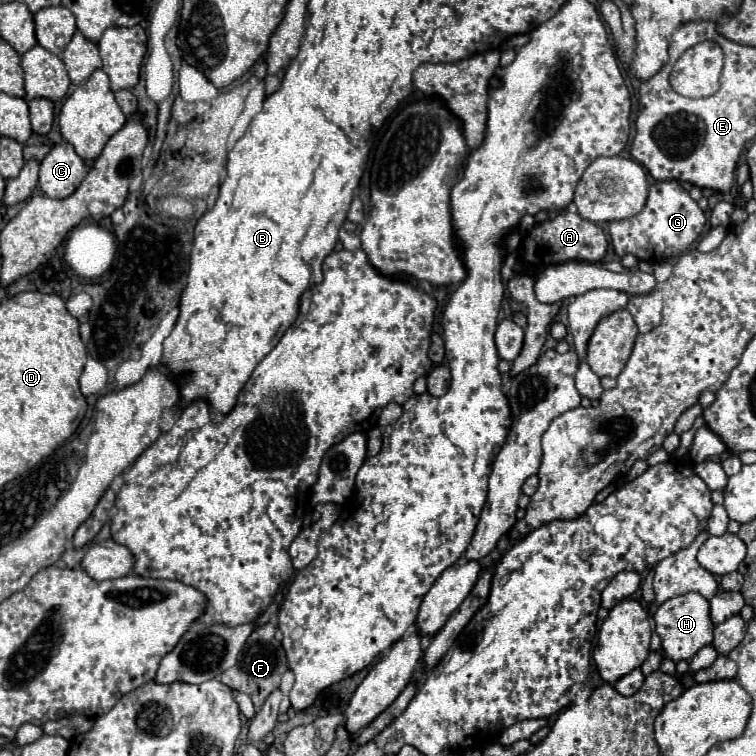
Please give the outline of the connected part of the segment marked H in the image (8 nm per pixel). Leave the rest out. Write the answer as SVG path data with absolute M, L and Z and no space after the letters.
M689 592L683 596L675 596L661 604L653 616L655 630L663 644L665 658L679 662L679 660L691 660L699 648L713 642L713 622L709 618L709 602L699 596L697 592Z

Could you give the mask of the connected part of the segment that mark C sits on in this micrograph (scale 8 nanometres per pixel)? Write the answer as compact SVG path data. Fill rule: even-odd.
M69 142L57 144L43 160L39 170L39 188L49 198L67 198L87 176L85 162L75 154Z

